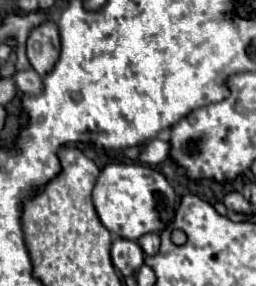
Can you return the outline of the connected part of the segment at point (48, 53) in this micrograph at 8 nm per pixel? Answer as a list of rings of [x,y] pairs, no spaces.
[[[45,22],[31,30],[27,40],[27,56],[41,78],[53,70],[55,62],[59,60],[59,52],[61,40],[55,22]]]

